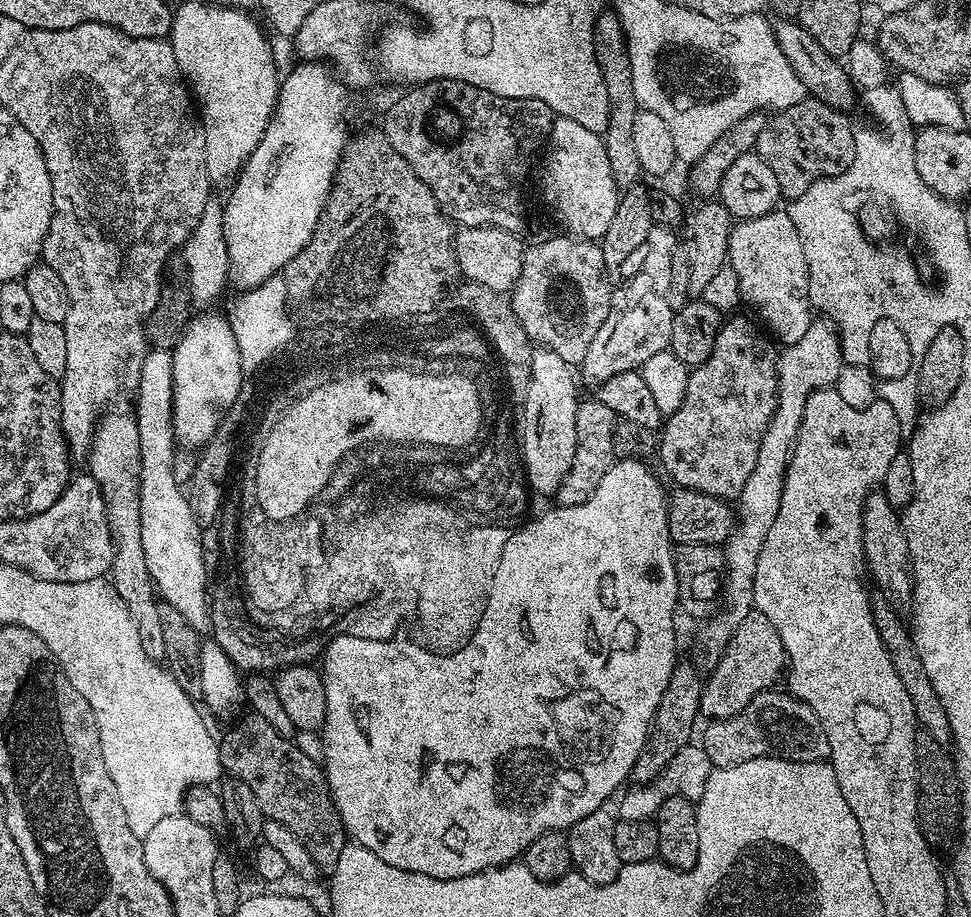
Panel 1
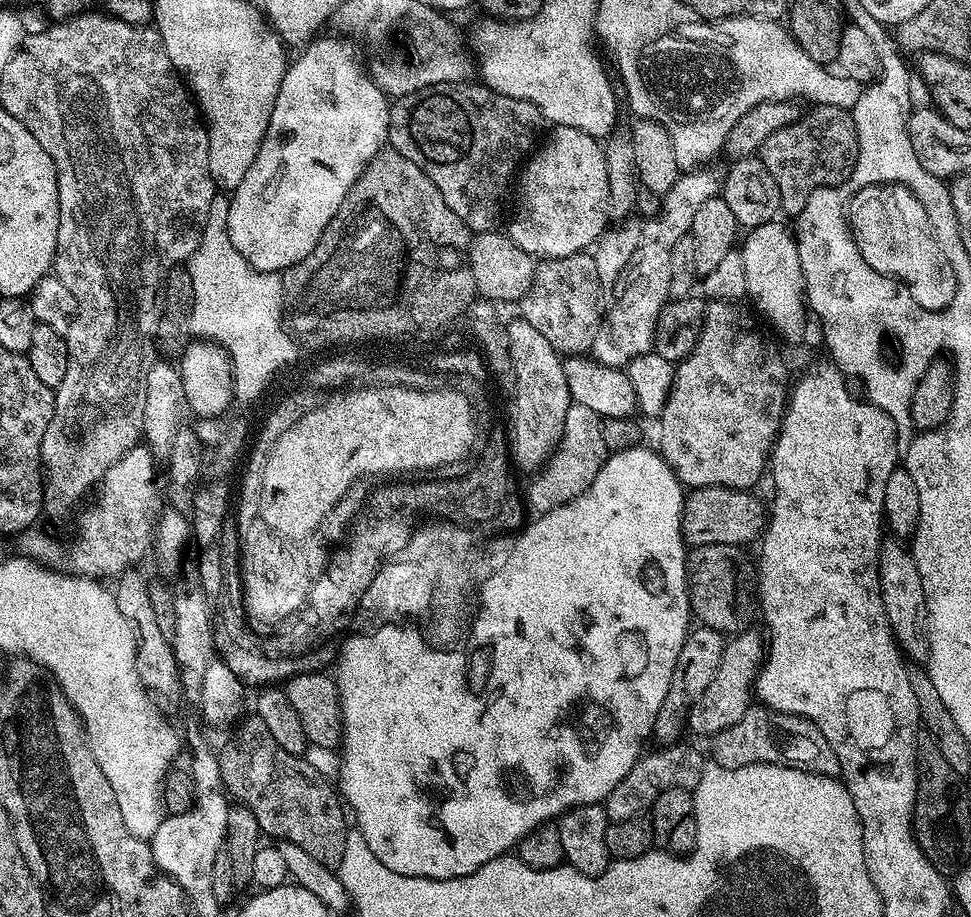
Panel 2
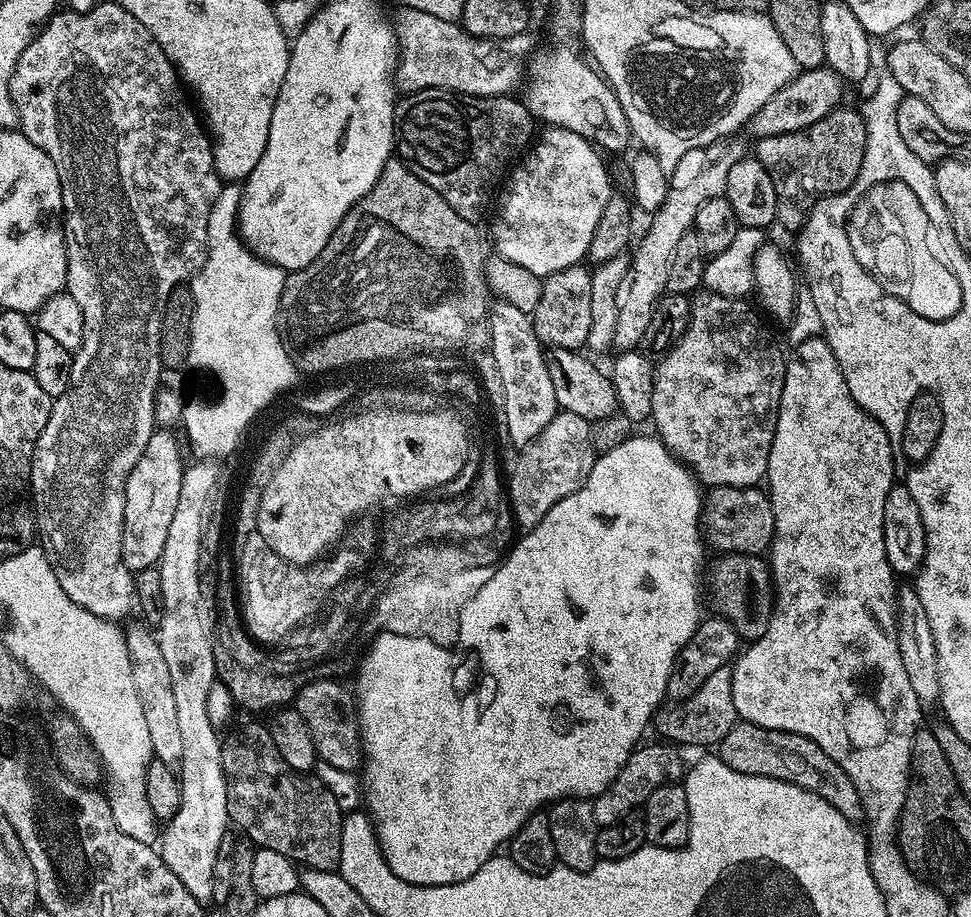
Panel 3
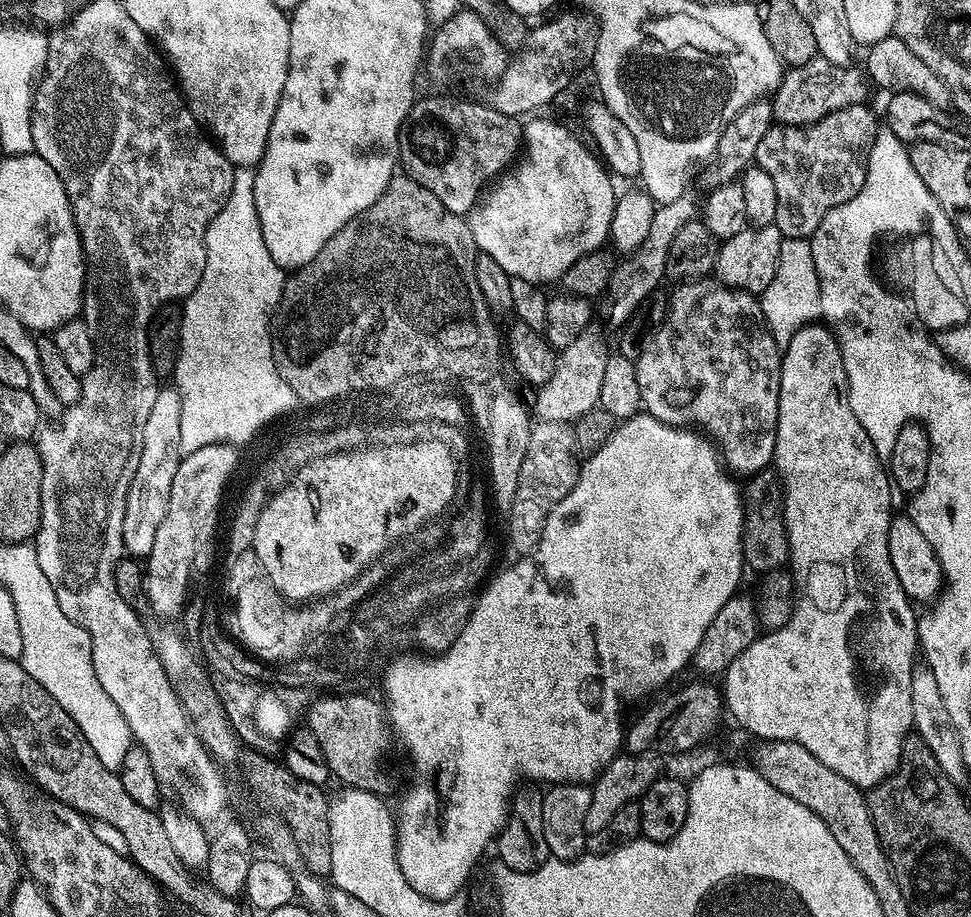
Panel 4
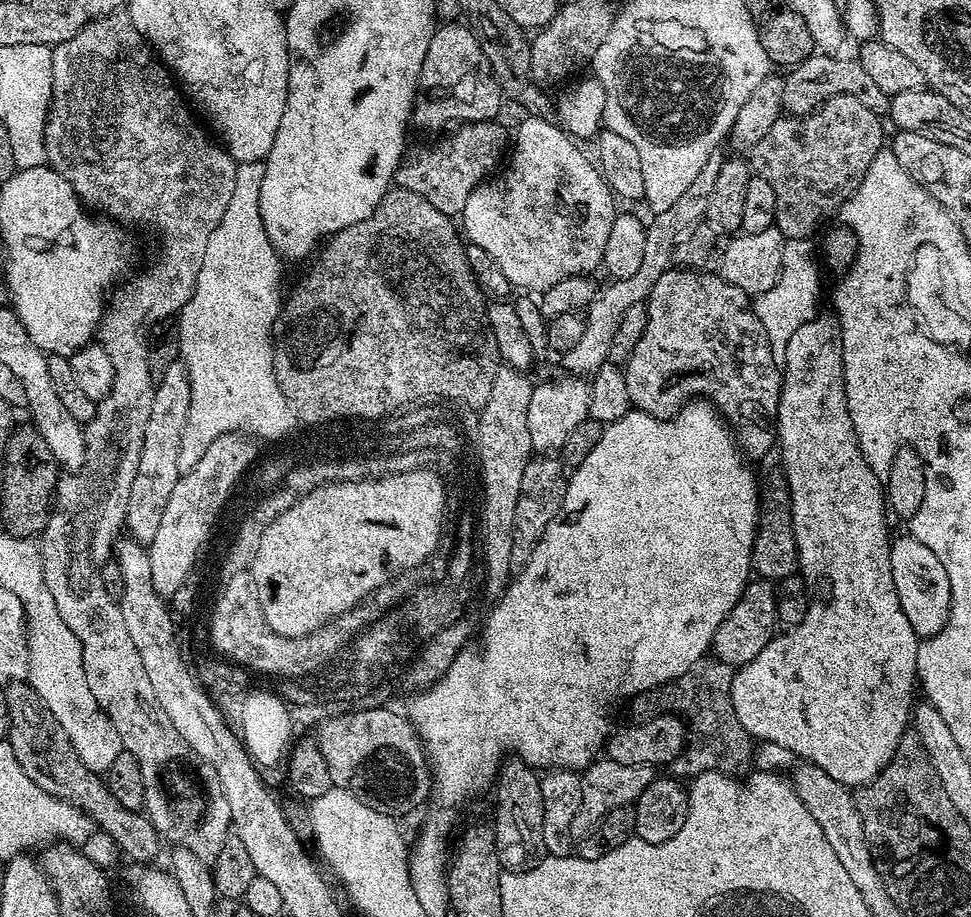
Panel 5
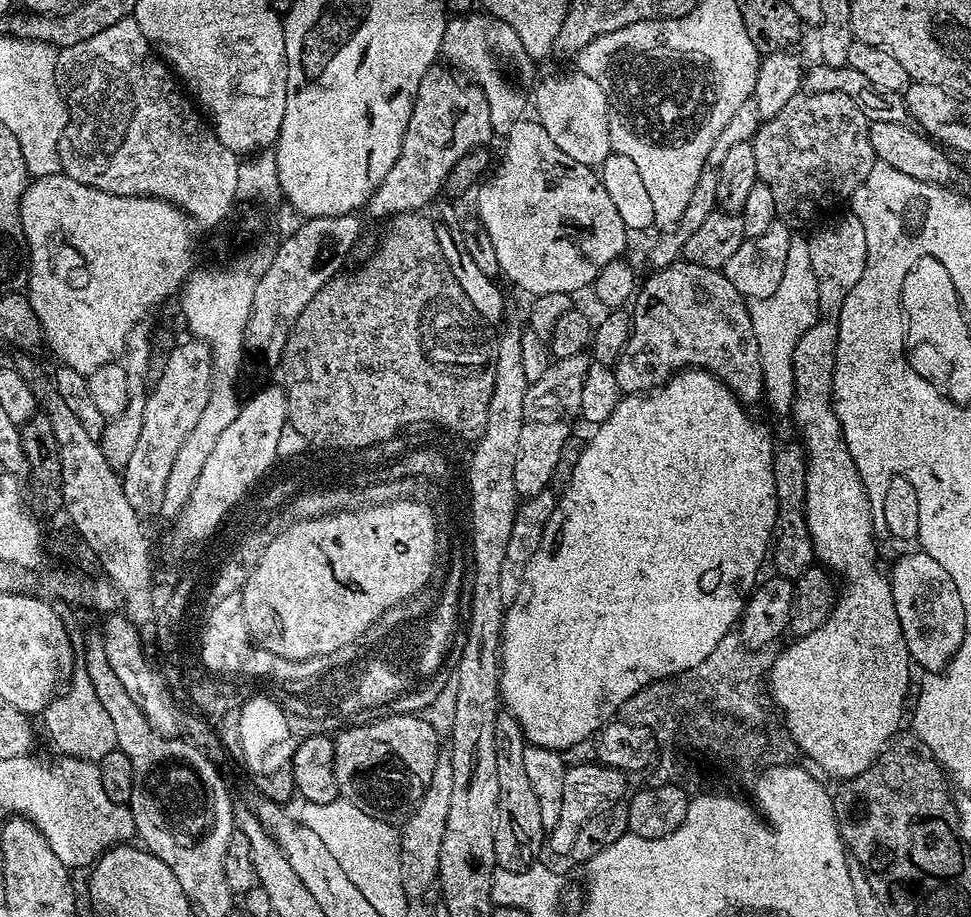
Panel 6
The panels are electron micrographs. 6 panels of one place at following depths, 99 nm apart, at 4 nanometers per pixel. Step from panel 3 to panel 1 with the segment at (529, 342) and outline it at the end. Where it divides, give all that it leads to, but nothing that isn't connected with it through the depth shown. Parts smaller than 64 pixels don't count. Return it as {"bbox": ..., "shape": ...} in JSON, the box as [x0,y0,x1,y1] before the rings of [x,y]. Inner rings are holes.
{"bbox":[518,346,578,497],"shape":[[[540,346],[532,353],[530,362],[529,382],[526,386],[526,394],[522,411],[524,417],[519,417],[518,432],[524,435],[522,438],[522,469],[526,477],[526,484],[534,493],[540,496],[551,497],[557,489],[560,488],[561,482],[566,478],[566,474],[572,463],[575,454],[575,412],[578,403],[576,396],[576,376],[573,365],[566,363],[558,354],[554,354],[549,348]]]}

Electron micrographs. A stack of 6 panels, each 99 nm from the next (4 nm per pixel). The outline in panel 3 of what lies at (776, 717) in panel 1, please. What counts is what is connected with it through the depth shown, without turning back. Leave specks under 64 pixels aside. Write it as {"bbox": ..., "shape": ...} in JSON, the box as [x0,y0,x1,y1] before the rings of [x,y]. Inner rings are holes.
{"bbox":[718,722,864,822],"shape":[[[738,722],[720,739],[718,755],[722,762],[726,762],[726,766],[730,766],[730,770],[738,770],[738,774],[774,778],[817,792],[847,820],[856,822],[864,816],[860,795],[854,782],[850,782],[846,770],[842,770],[842,766],[838,766],[838,762],[834,762],[834,758],[830,758],[830,754],[826,754],[822,746],[810,742],[810,738],[806,738],[798,730],[770,730],[757,724]]]}

